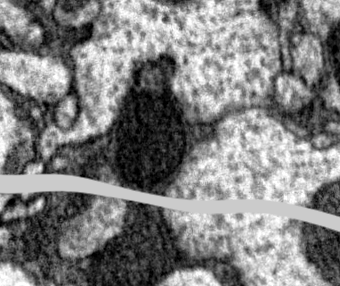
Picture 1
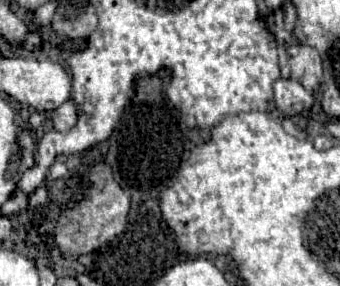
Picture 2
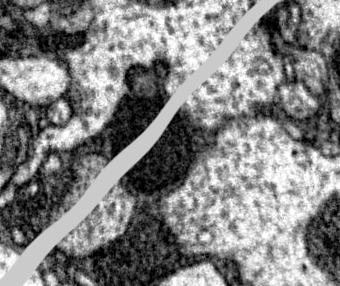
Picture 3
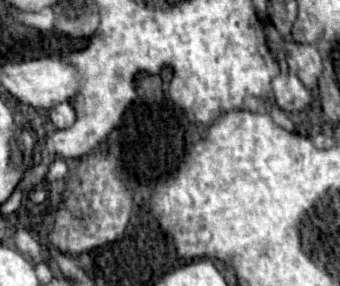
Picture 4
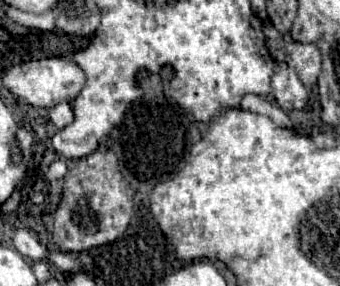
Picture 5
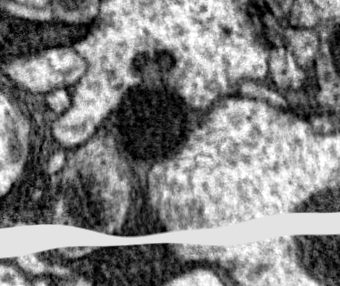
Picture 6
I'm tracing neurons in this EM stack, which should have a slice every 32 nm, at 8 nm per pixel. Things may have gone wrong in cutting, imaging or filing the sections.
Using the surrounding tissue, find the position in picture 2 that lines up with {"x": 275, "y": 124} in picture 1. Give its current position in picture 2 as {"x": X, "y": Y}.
{"x": 274, "y": 127}

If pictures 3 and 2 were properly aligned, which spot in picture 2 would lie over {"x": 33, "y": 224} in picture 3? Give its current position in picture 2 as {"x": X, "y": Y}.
{"x": 40, "y": 230}

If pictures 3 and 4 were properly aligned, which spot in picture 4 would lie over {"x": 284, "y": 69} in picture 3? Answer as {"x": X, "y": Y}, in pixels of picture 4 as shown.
{"x": 279, "y": 64}

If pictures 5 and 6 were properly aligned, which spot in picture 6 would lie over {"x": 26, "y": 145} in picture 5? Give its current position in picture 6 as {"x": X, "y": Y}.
{"x": 25, "y": 135}

